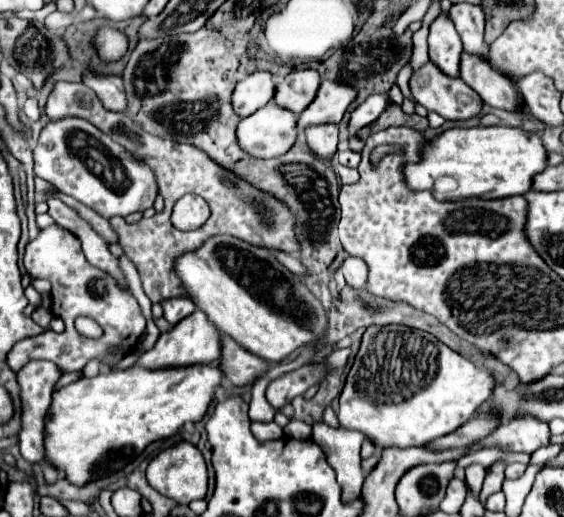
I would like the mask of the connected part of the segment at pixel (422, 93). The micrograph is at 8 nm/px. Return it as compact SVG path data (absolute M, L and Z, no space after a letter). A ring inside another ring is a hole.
M432 63L424 65L420 71L416 71L410 79L410 89L412 95L416 97L416 101L420 105L424 105L428 111L434 111L438 115L442 115L446 121L468 121L476 115L480 115L482 111L482 99L478 97L478 93L474 89L470 89L462 79L452 79L446 77L444 73L440 73L440 69Z

